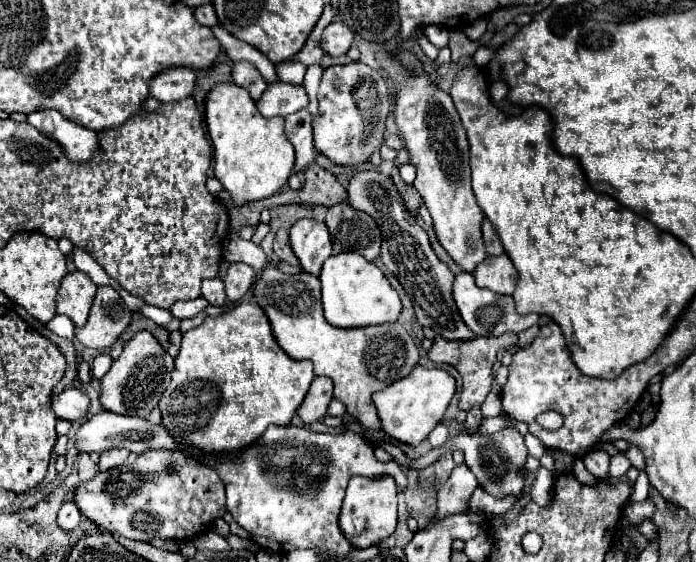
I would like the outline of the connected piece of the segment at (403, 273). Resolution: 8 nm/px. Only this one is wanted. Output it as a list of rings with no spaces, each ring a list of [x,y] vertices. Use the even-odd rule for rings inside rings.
[[[361,171],[361,173],[353,175],[353,179],[349,181],[347,193],[349,193],[349,205],[353,209],[369,213],[375,219],[377,227],[381,229],[381,237],[383,237],[381,261],[401,281],[403,289],[411,297],[417,321],[423,327],[433,329],[443,339],[451,339],[451,341],[473,339],[475,333],[471,333],[467,329],[467,325],[463,323],[463,319],[457,311],[457,305],[453,301],[453,295],[451,295],[453,273],[433,253],[425,229],[407,211],[393,181],[377,171]]]

